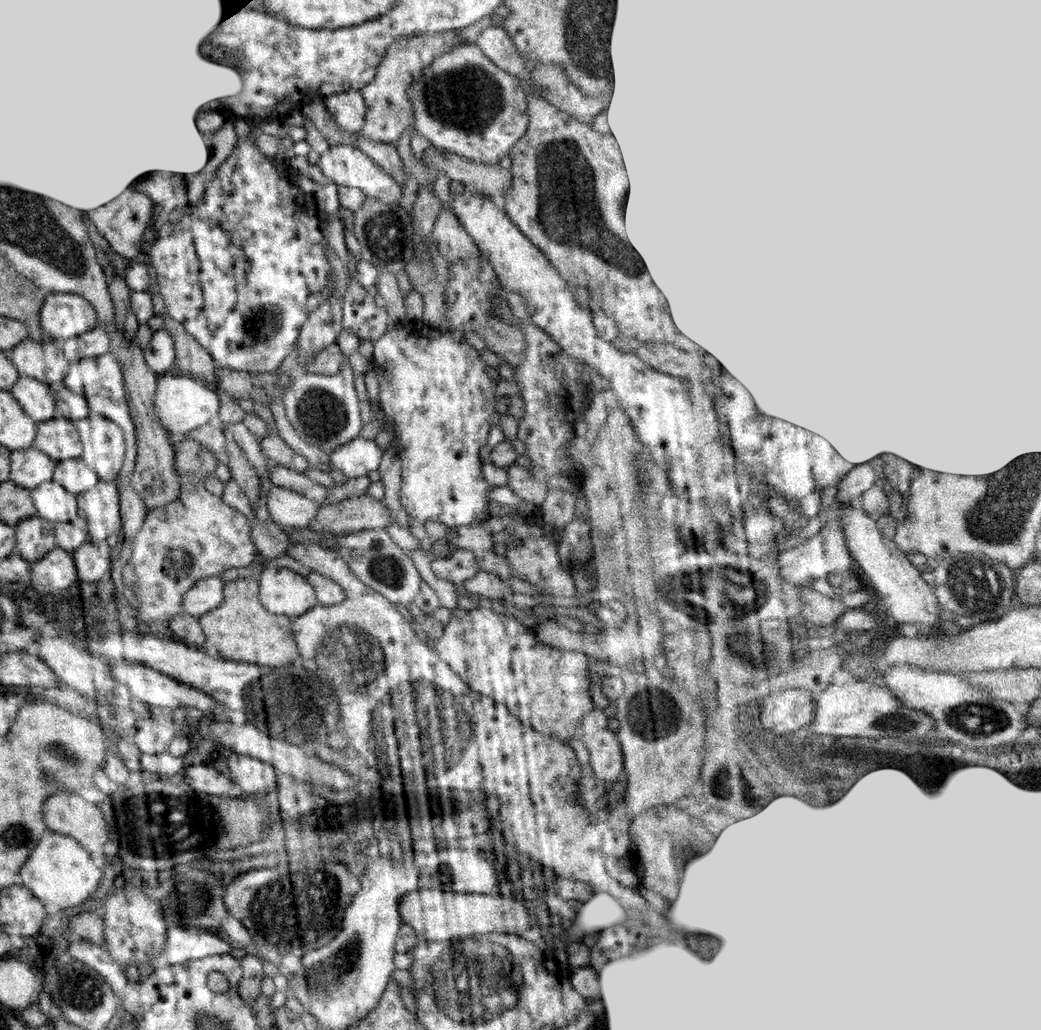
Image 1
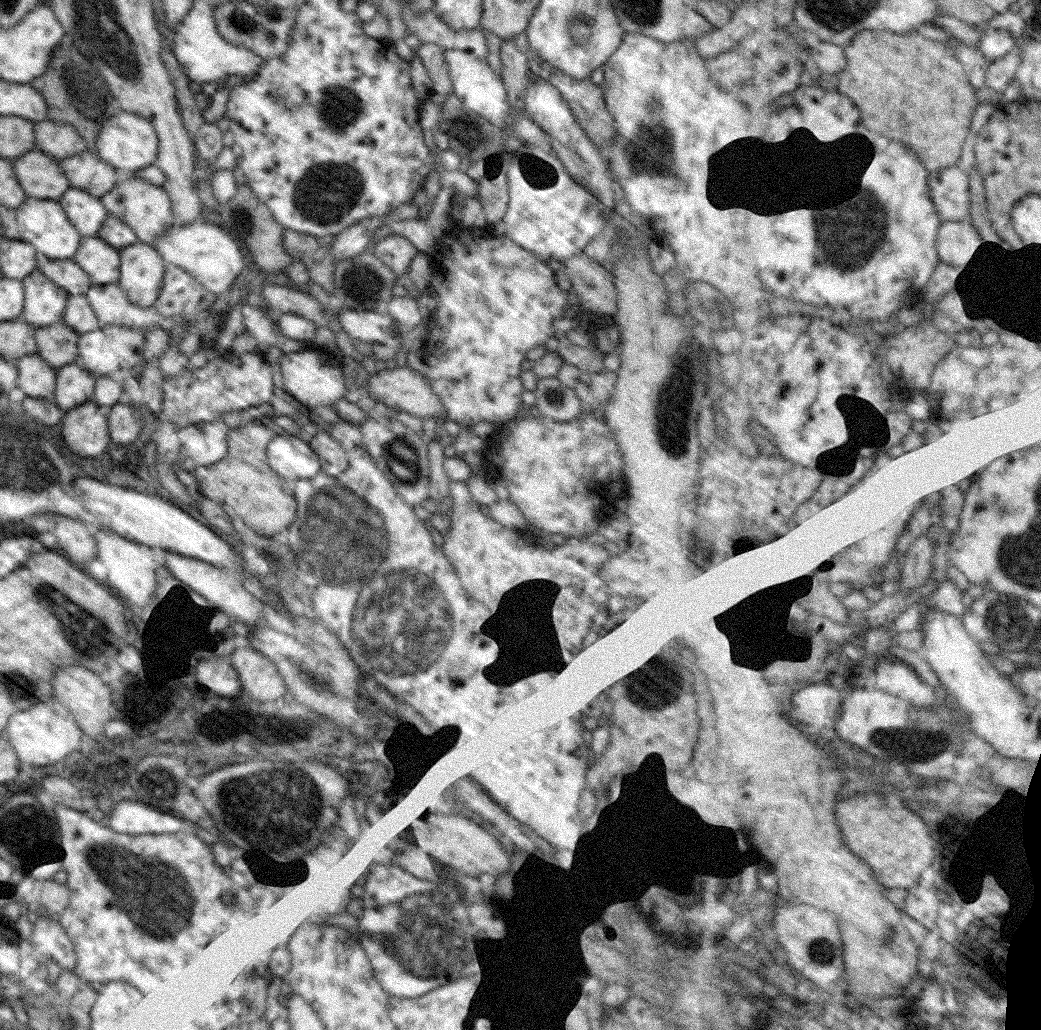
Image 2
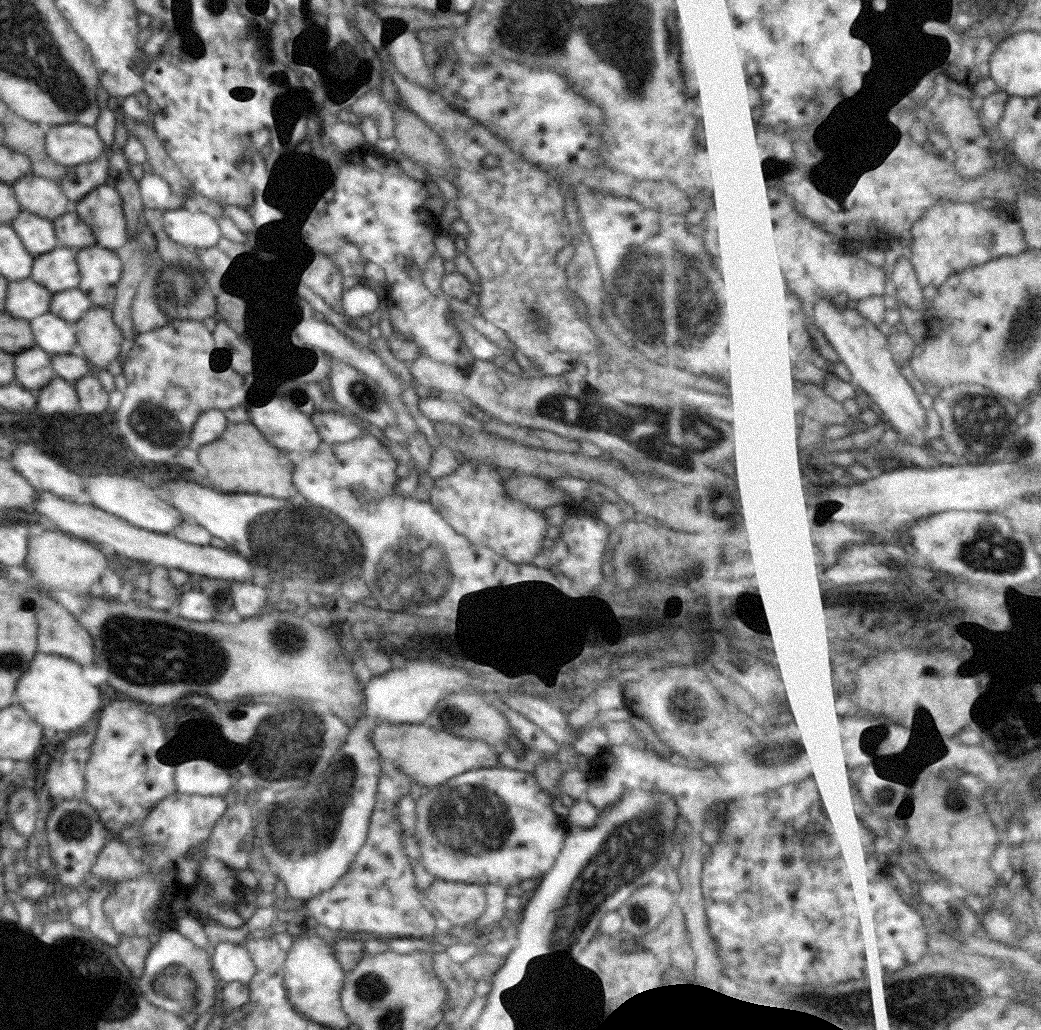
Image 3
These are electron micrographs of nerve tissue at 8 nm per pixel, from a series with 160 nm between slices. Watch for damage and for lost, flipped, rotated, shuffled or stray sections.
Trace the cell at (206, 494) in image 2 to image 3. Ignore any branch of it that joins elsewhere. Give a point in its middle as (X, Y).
(210, 426)

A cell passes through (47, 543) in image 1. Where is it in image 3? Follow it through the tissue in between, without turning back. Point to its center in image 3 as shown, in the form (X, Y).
(33, 368)

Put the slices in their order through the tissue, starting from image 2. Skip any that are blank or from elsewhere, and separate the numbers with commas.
2, 1, 3

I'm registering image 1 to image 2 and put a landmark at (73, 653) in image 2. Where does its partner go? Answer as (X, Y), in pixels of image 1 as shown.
(74, 795)

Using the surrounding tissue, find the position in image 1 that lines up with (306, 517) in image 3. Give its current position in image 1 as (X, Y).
(305, 680)

